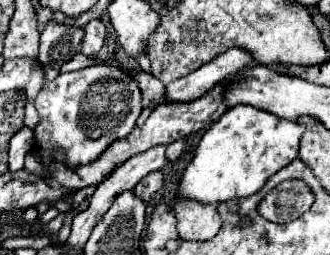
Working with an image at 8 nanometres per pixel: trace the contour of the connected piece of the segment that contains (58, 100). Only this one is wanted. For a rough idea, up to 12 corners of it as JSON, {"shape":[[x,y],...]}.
{"shape":[[114,65],[58,75],[36,97],[42,163],[88,165],[142,113]]}

